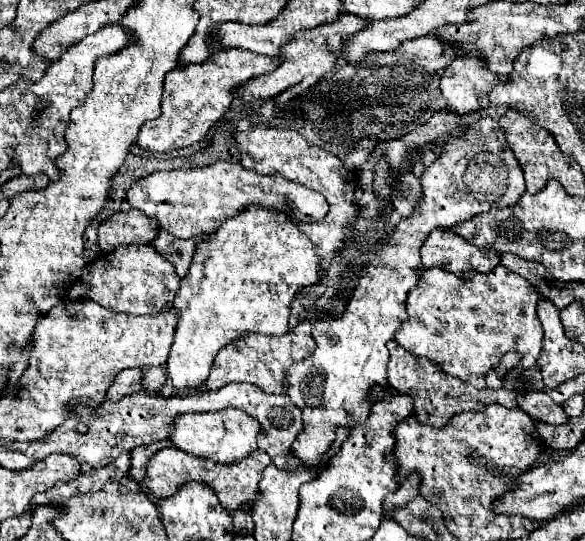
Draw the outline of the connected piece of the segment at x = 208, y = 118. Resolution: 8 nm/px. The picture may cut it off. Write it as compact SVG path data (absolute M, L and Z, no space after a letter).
M230 47L210 55L210 59L206 59L204 63L172 69L164 79L162 115L142 125L138 133L138 145L148 151L172 151L198 143L206 135L206 131L226 113L226 107L230 107L230 103L234 101L234 89L238 89L252 77L274 71L280 63L280 57L256 55L244 49Z

